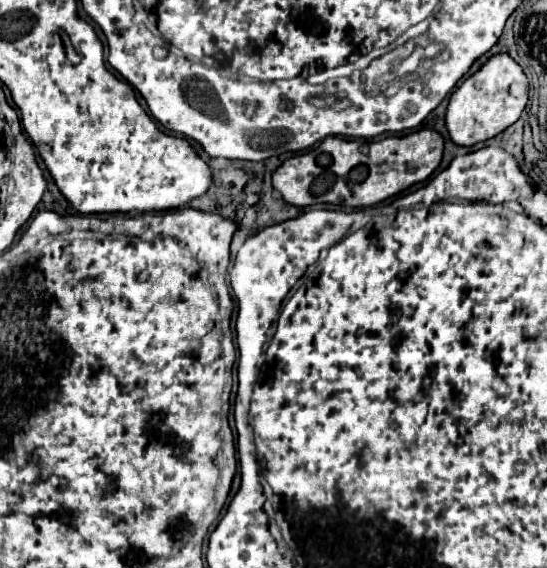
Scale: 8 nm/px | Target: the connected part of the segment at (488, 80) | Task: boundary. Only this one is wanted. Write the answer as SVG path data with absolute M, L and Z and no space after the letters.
M509 55L491 57L475 75L465 79L461 87L449 97L449 107L445 113L445 127L455 145L473 147L495 135L503 133L513 125L527 103L527 77L523 69Z

